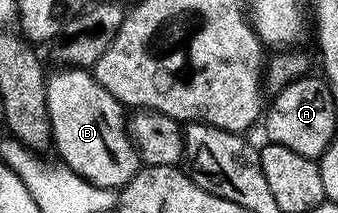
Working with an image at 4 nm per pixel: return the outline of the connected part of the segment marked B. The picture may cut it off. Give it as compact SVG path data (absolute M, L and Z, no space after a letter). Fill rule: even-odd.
M60 67L55 71L47 78L47 105L54 151L59 151L60 158L80 176L80 181L102 188L122 189L138 174L141 167L139 152L135 149L135 141L129 131L128 117L123 117L124 105L113 98L105 86L97 83L90 71L69 67Z

